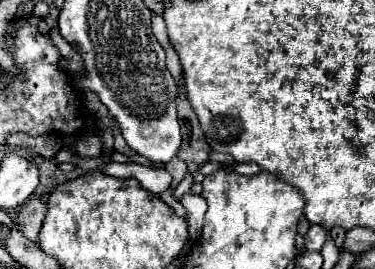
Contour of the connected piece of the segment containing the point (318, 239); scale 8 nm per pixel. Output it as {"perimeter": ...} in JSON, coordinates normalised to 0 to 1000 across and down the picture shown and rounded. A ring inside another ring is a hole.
{"perimeter":[[[829,833],[829,848],[824,848],[819,870],[813,870],[813,929],[851,937],[856,914],[867,907],[867,892],[872,892],[872,855],[867,855],[861,840]]]}

